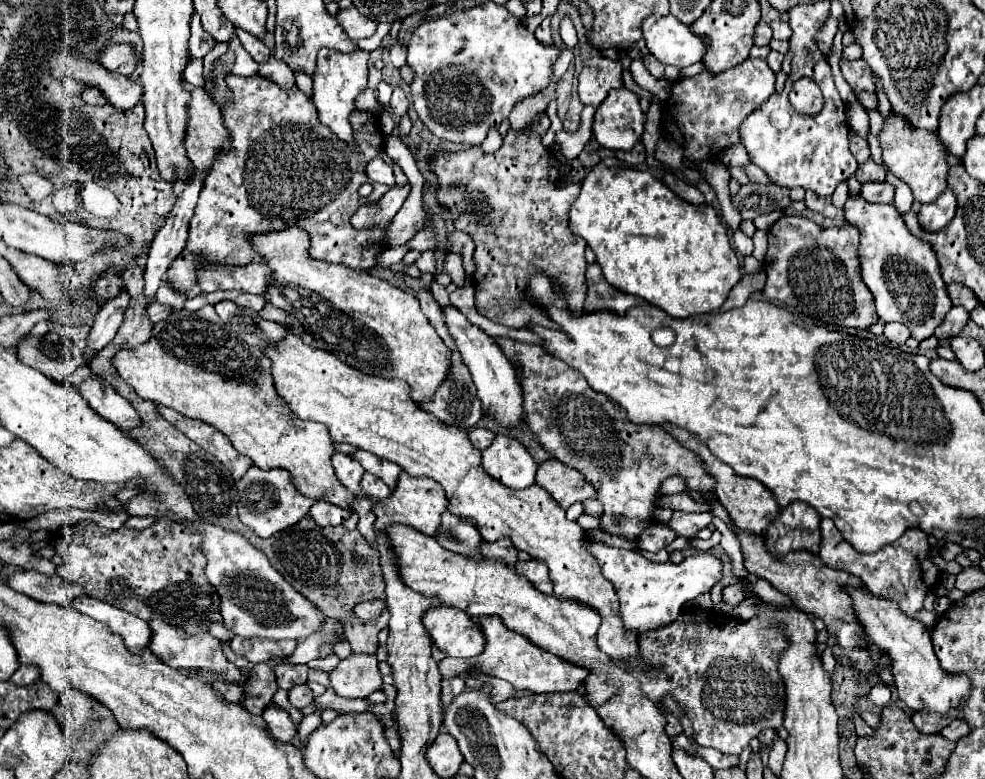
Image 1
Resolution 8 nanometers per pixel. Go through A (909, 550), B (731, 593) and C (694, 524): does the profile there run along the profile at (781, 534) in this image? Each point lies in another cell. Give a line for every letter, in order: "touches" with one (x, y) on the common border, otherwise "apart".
A: touches (819, 536)
B: apart
C: apart

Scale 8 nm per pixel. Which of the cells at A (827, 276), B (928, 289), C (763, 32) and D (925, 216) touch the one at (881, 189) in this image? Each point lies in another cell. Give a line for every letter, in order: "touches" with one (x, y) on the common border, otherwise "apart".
A: apart
B: touches (873, 202)
C: apart
D: apart

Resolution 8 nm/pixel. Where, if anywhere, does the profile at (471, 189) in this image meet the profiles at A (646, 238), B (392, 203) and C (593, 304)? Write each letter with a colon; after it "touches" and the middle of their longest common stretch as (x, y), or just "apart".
A: touches (569, 218)
B: apart
C: touches (586, 288)

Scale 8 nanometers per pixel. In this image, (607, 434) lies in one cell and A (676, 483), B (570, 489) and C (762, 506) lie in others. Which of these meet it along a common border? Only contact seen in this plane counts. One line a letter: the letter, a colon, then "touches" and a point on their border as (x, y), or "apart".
A: touches (672, 476)
B: touches (580, 473)
C: touches (692, 453)

